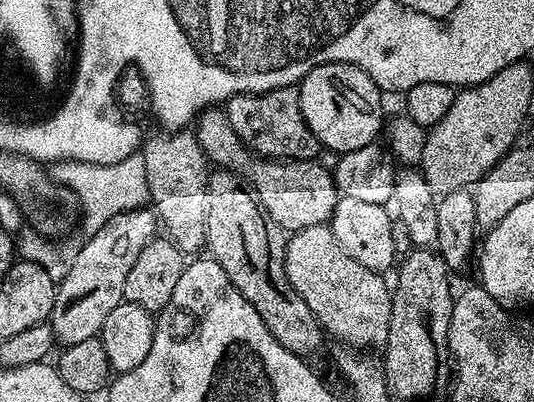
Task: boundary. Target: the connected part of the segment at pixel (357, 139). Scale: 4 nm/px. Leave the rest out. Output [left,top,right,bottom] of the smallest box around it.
[297,61,384,155]

